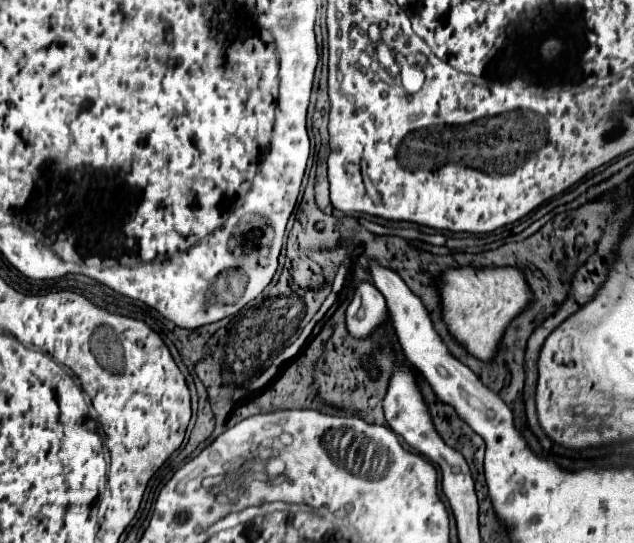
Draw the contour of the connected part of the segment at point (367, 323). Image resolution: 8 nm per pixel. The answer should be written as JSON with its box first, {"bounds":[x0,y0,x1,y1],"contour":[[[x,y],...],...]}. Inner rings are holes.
{"bounds":[346,281,388,337],"contour":[[[362,281],[352,295],[352,301],[346,307],[346,325],[352,337],[368,337],[370,333],[378,333],[380,325],[386,321],[388,317],[388,309],[386,309],[386,299],[382,297],[382,293],[368,281]]]}

